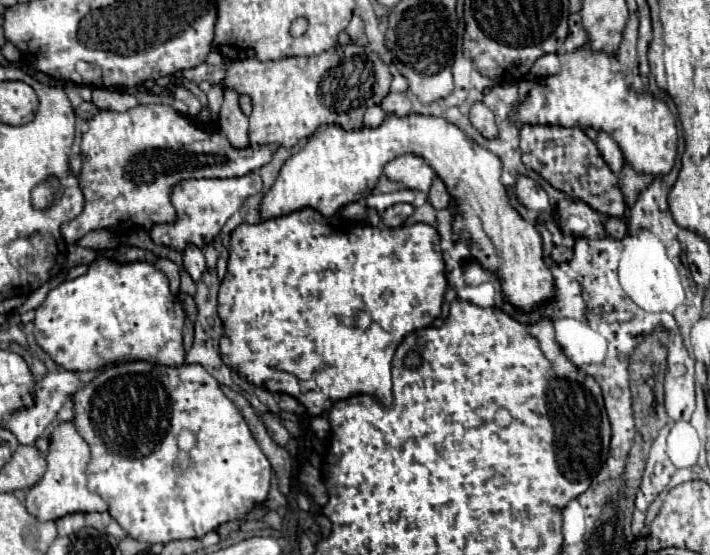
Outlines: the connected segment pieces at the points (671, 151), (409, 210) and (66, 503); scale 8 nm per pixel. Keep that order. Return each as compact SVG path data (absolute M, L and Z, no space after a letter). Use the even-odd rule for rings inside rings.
M583 46L571 54L563 54L561 72L555 76L537 80L533 90L511 112L511 120L517 122L519 126L523 126L523 124L557 124L557 126L565 126L565 128L593 126L595 130L605 130L615 138L625 160L637 172L645 172L645 174L653 174L653 176L667 174L673 168L675 156L677 156L675 118L663 100L649 96L649 94L637 94L633 88L629 88L623 80L623 74L615 68L615 64L611 60L613 60L611 56L607 56L603 52L593 52L587 46Z
M395 204L395 206L387 208L387 210L381 214L381 220L383 220L385 226L397 228L397 226L401 226L411 214L413 214L413 206L411 206L411 204Z
M73 422L57 424L49 440L45 460L47 460L47 470L43 478L37 484L33 484L25 496L25 508L29 514L33 514L41 522L47 522L73 512L105 512L107 510L107 502L99 494L89 492L87 488L85 470L89 464L89 446L79 436Z

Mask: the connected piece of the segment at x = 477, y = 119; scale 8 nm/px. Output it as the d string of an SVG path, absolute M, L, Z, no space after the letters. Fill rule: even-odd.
M481 102L473 104L473 106L471 106L471 112L469 112L469 120L471 120L471 124L473 124L485 138L489 138L489 140L497 138L499 132L497 132L497 126L495 126L493 112L491 112L485 104L481 104Z

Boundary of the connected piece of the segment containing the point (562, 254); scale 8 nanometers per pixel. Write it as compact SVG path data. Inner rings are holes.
M555 246L553 252L551 252L551 258L553 258L553 262L557 262L557 264L569 262L569 260L573 258L573 250L567 248L567 246Z

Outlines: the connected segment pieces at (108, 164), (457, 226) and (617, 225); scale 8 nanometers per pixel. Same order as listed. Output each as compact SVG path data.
M141 104L125 112L99 110L89 120L89 130L83 134L81 156L83 156L83 168L81 168L79 184L85 196L85 208L77 218L61 226L61 234L67 240L67 244L75 244L79 238L83 238L91 230L101 230L101 228L115 230L123 224L151 228L151 224L175 222L175 208L169 196L171 196L171 188L179 180L245 176L249 172L259 170L263 164L267 164L273 158L273 146L265 144L265 146L233 148L223 132L207 132L199 126L193 126L187 118L183 118L171 106Z
M387 114L377 128L343 130L337 124L317 128L307 144L283 164L275 184L261 202L261 216L275 218L301 208L315 208L323 216L333 216L339 208L355 202L359 194L369 194L383 174L383 166L403 154L421 156L443 180L455 202L453 232L459 242L471 248L473 260L499 278L507 302L521 312L533 312L545 300L553 300L553 276L543 262L541 234L511 206L499 180L501 160L445 118Z
M603 218L605 220L605 232L609 234L609 236L613 236L613 238L623 238L625 234L627 234L627 224L625 224L625 220L623 218Z

